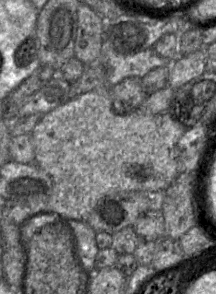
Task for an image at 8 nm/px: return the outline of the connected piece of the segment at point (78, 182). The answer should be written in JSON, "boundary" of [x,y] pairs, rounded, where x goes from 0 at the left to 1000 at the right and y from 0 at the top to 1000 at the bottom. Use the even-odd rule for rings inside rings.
{"boundary":[[[505,293],[444,299],[426,310],[384,316],[347,333],[315,340],[218,388],[204,388],[139,456],[153,476],[162,514],[157,554],[231,599],[245,622],[241,660],[218,684],[213,711],[269,724],[310,748],[403,752],[458,687],[514,660],[602,650],[769,650],[801,626],[833,588],[833,558],[824,551],[824,483],[861,442],[861,429],[838,412],[829,412],[796,388],[796,381],[713,391],[644,371],[579,391],[537,384],[523,367],[514,299]]]}

